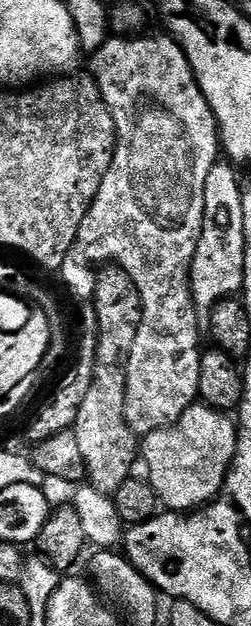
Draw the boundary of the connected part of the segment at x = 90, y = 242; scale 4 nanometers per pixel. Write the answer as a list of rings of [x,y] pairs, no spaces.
[[[142,34],[132,38],[109,38],[96,52],[92,53],[93,69],[91,69],[91,75],[96,80],[99,90],[113,115],[115,130],[117,131],[117,149],[113,155],[111,166],[99,186],[99,194],[95,198],[95,202],[87,210],[77,235],[80,255],[86,261],[105,260],[101,262],[112,262],[133,279],[135,286],[139,290],[141,325],[139,326],[139,334],[135,334],[135,346],[131,346],[129,365],[127,366],[127,382],[125,383],[125,417],[129,423],[129,429],[138,434],[173,427],[183,414],[183,410],[187,410],[198,399],[199,362],[201,361],[203,345],[201,345],[201,336],[197,333],[199,309],[193,304],[193,291],[189,285],[189,267],[195,258],[195,246],[199,242],[199,234],[203,226],[203,190],[207,186],[207,174],[211,174],[211,166],[215,166],[219,162],[217,119],[213,116],[213,111],[203,94],[203,90],[197,85],[197,79],[193,73],[193,68],[189,64],[189,59],[185,57],[185,51],[168,34],[162,34],[162,36],[149,35]]]

